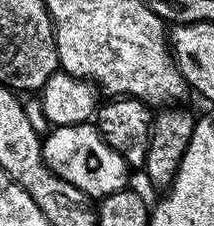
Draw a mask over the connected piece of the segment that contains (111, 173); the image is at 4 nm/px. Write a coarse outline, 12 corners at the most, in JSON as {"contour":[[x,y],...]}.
{"contour":[[94,124],[55,125],[43,161],[92,199],[128,188],[129,166]]}

